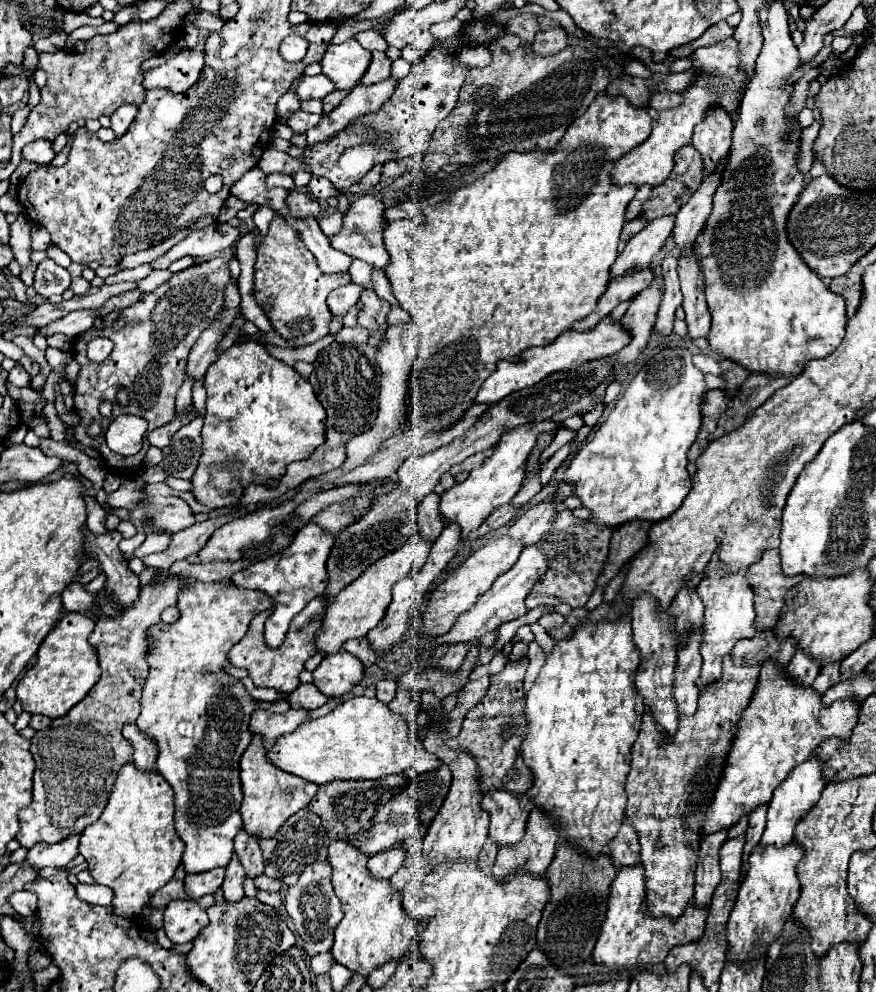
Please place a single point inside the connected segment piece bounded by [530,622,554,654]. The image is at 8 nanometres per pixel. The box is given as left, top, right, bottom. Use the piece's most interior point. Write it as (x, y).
(541, 636)

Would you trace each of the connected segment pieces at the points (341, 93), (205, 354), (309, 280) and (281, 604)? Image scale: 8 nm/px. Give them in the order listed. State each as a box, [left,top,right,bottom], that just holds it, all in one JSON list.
[[324,90,348,114],[188,278,240,378],[254,216,350,348],[232,524,334,648]]

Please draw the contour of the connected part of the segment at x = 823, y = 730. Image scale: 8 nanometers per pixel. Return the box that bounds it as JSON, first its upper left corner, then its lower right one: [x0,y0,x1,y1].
[700,662,860,836]

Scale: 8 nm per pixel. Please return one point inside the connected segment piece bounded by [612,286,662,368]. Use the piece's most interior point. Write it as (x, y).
(641, 314)

